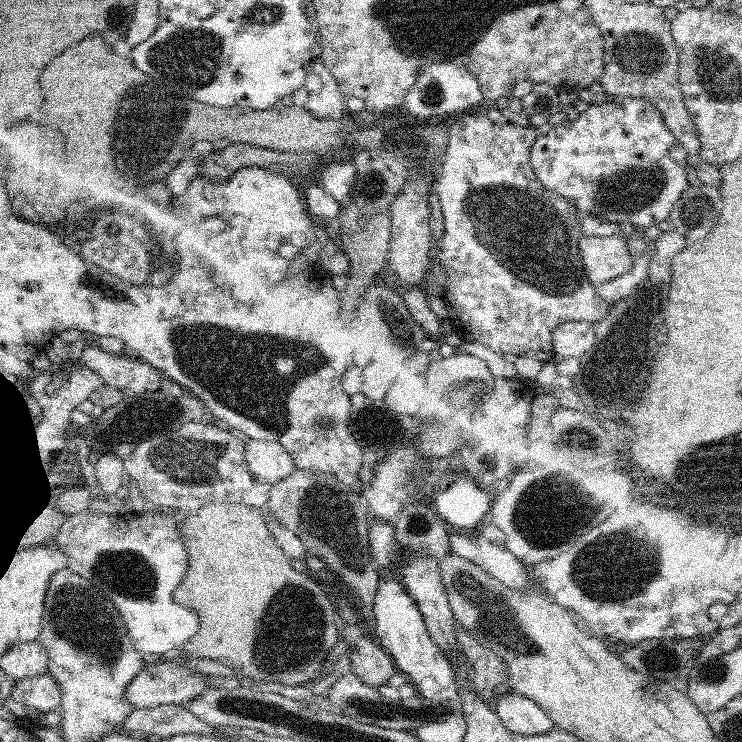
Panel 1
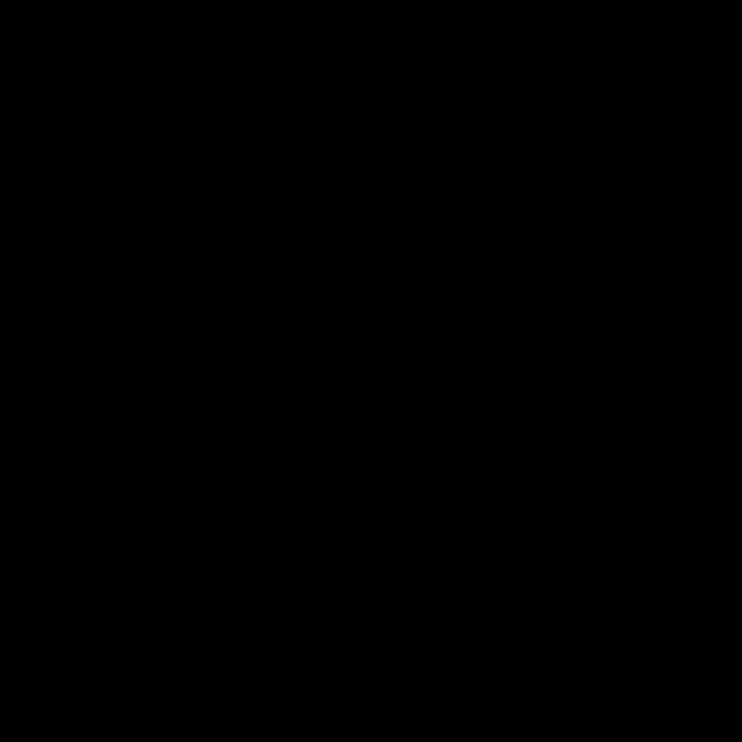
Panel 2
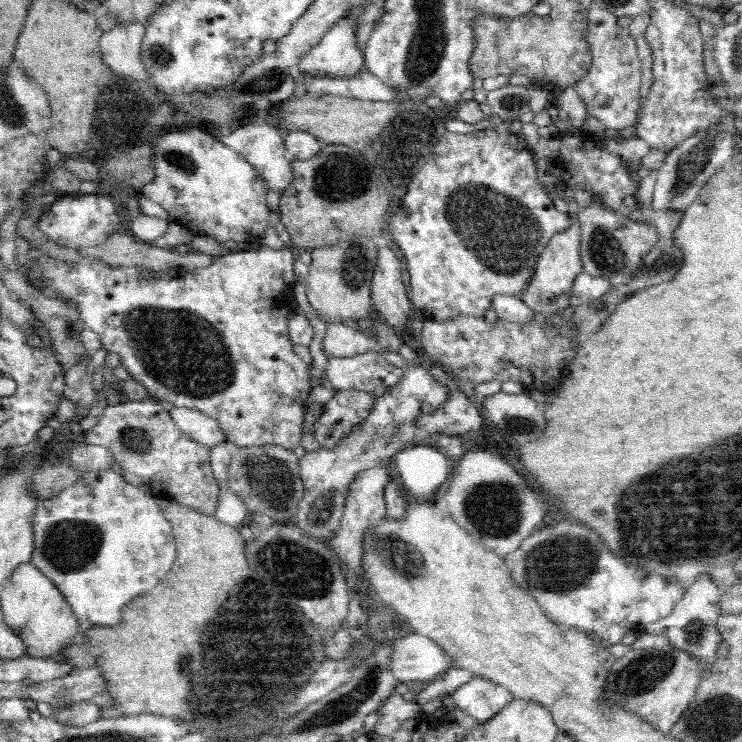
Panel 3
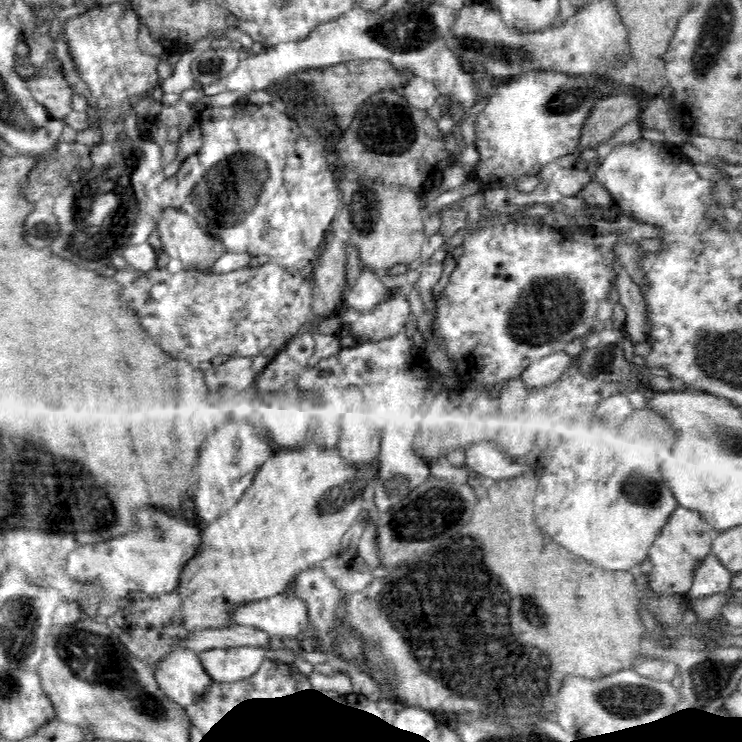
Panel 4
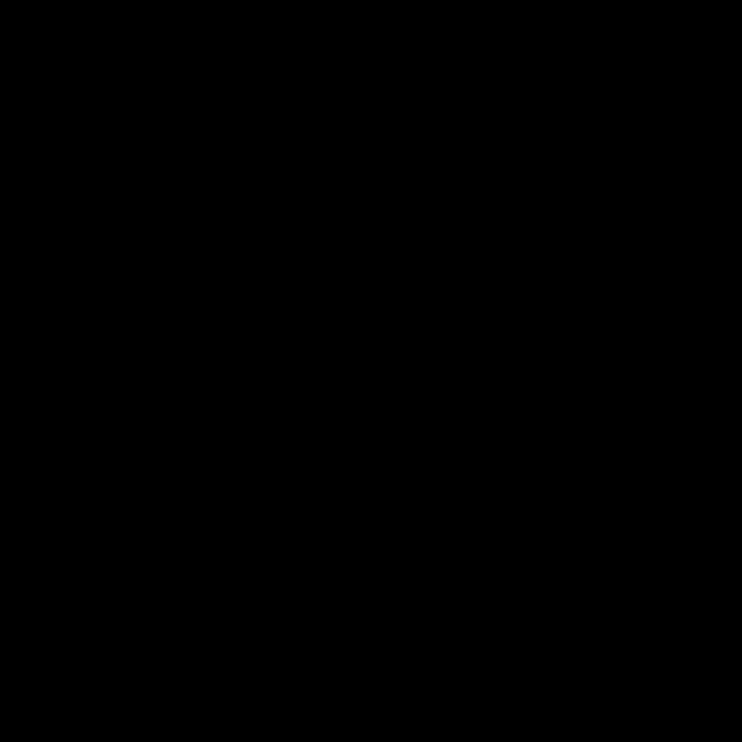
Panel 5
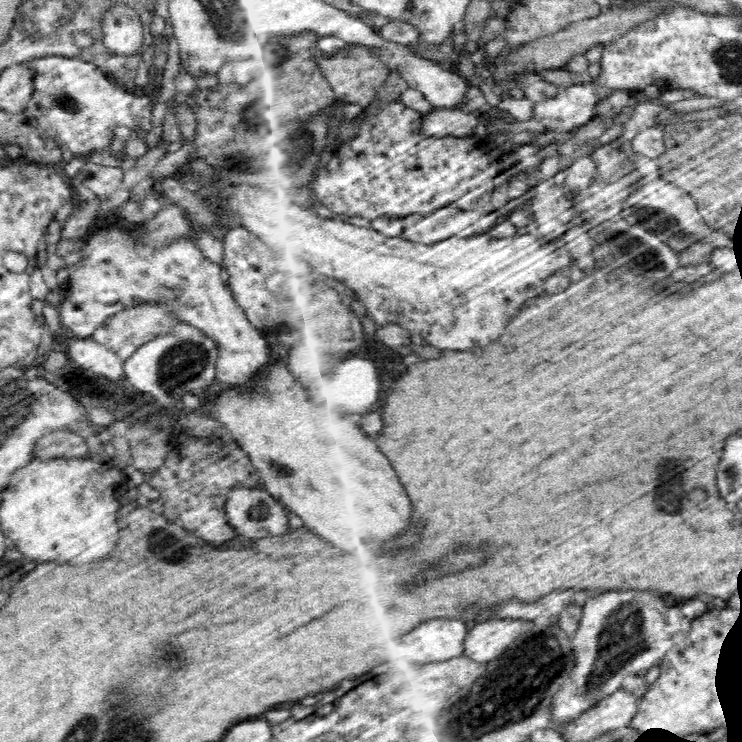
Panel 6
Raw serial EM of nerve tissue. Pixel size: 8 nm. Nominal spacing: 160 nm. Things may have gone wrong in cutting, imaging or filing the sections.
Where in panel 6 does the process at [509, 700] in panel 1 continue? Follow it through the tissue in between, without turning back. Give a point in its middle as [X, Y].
[436, 641]

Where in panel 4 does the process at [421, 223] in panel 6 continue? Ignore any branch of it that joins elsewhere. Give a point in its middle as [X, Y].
[180, 237]

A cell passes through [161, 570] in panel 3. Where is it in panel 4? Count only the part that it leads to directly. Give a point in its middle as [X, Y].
[602, 497]

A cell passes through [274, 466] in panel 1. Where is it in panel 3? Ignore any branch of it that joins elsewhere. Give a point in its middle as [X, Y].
[203, 429]

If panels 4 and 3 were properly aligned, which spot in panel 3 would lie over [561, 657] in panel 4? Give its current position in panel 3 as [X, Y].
[159, 708]

